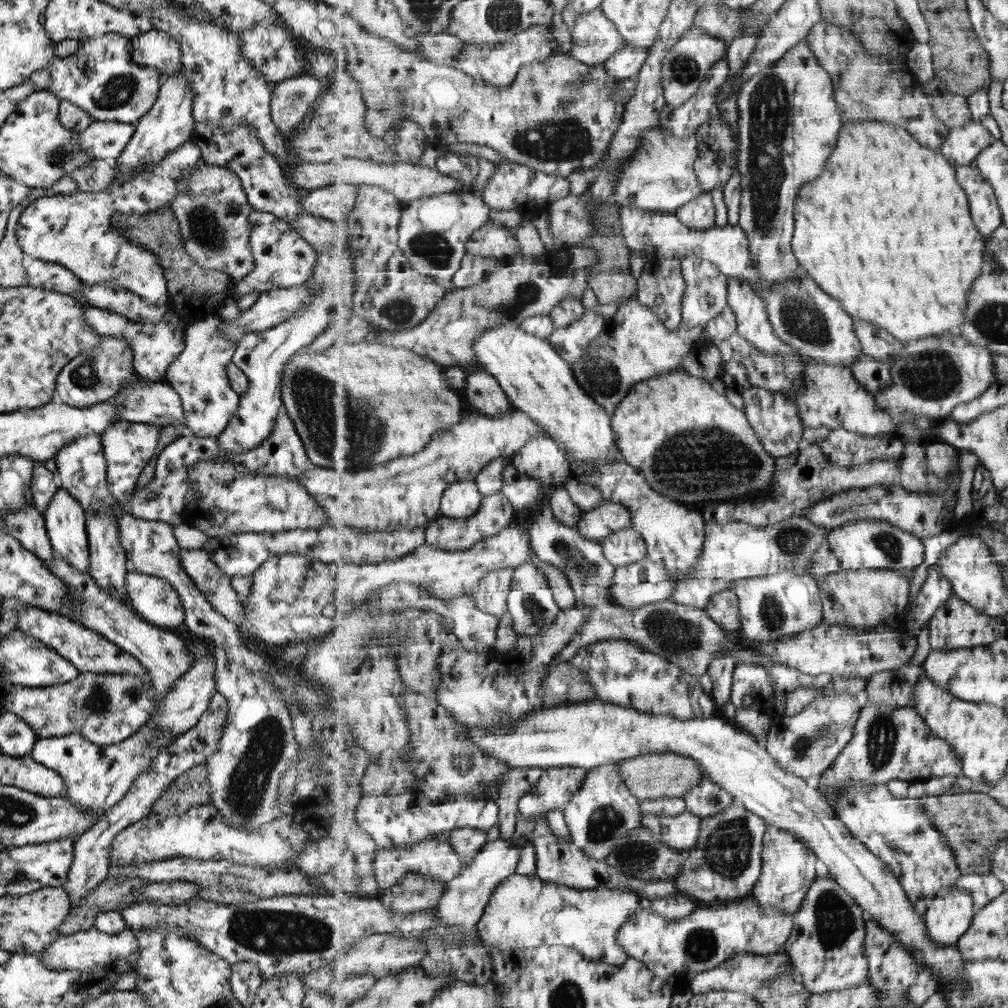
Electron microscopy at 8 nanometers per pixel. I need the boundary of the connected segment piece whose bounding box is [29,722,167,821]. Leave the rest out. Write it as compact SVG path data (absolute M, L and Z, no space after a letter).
M145 722L144 725L141 725L125 740L117 744L105 746L95 746L91 744L78 732L72 732L67 736L37 738L29 755L33 759L33 762L55 771L64 780L64 796L60 798L67 799L75 804L75 806L85 809L88 813L91 813L97 821L96 816L101 816L103 812L109 810L123 798L123 795L131 788L135 778L150 767L157 753L166 745L166 740L163 737L156 737L154 735L154 726Z

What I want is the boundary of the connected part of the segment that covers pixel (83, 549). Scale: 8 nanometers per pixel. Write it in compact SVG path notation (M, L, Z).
M58 487L42 517L51 550L77 572L87 573L88 542L82 506Z

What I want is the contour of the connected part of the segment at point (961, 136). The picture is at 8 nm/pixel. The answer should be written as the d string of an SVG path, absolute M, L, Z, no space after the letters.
M971 122L961 128L950 129L950 135L939 151L954 167L970 165L983 150L993 146L991 131L981 122Z

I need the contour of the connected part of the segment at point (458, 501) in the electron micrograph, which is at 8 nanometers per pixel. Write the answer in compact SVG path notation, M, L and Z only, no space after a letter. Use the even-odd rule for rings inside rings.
M459 480L445 492L441 515L467 520L479 510L483 497L474 480Z

